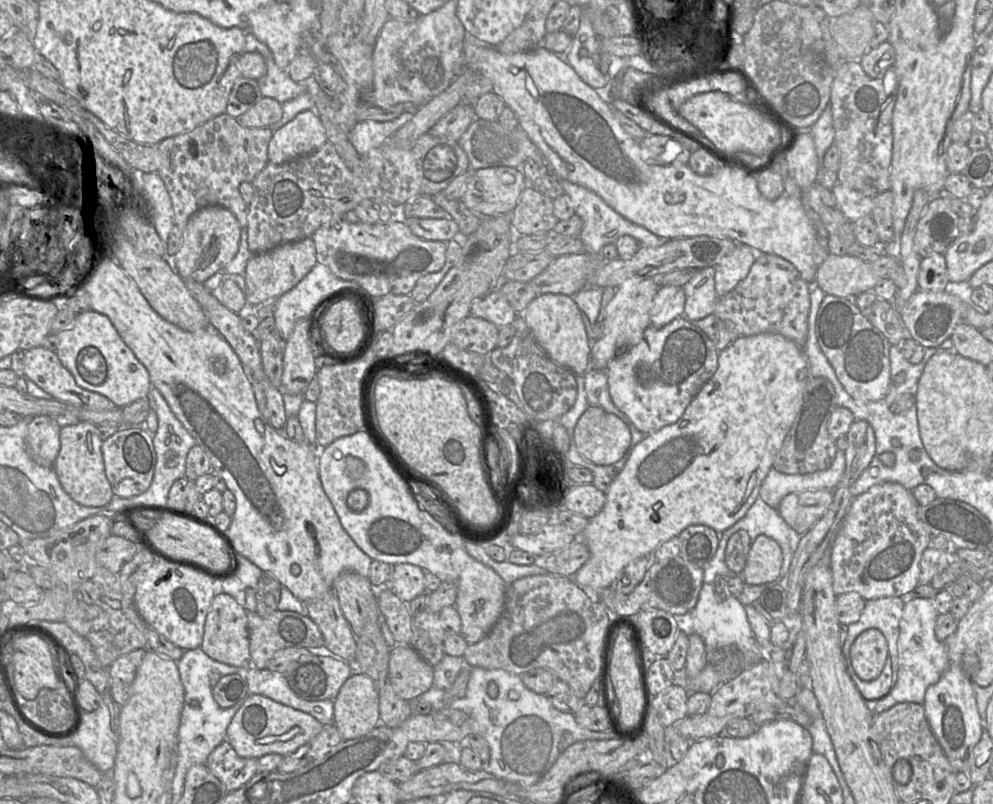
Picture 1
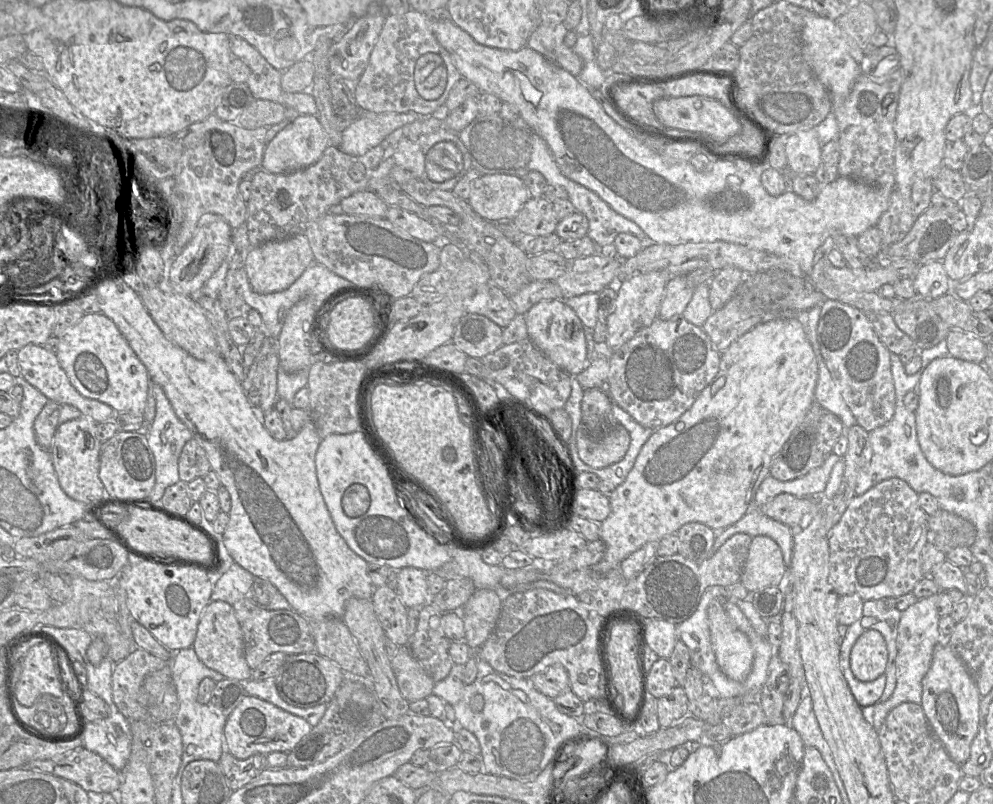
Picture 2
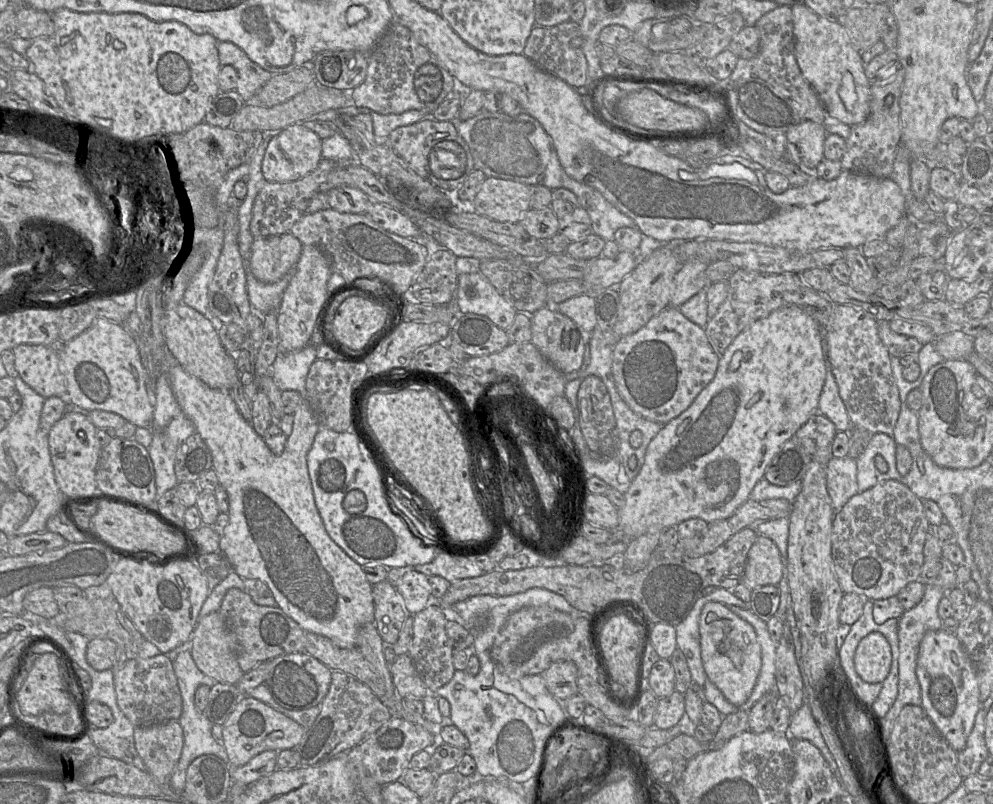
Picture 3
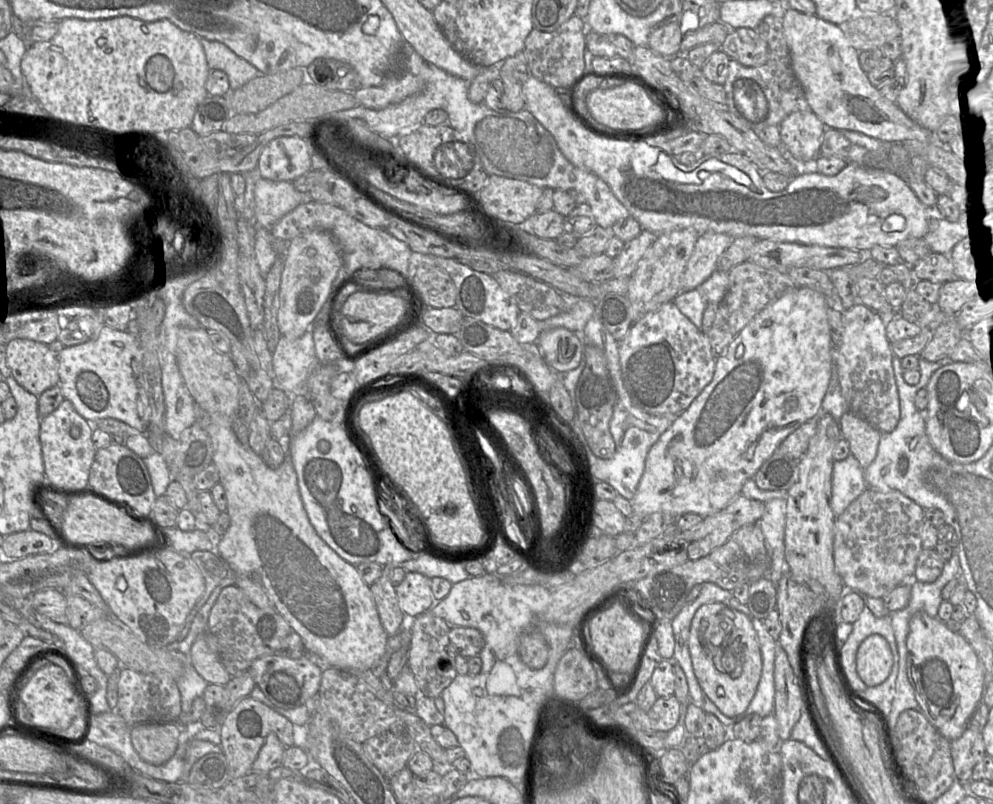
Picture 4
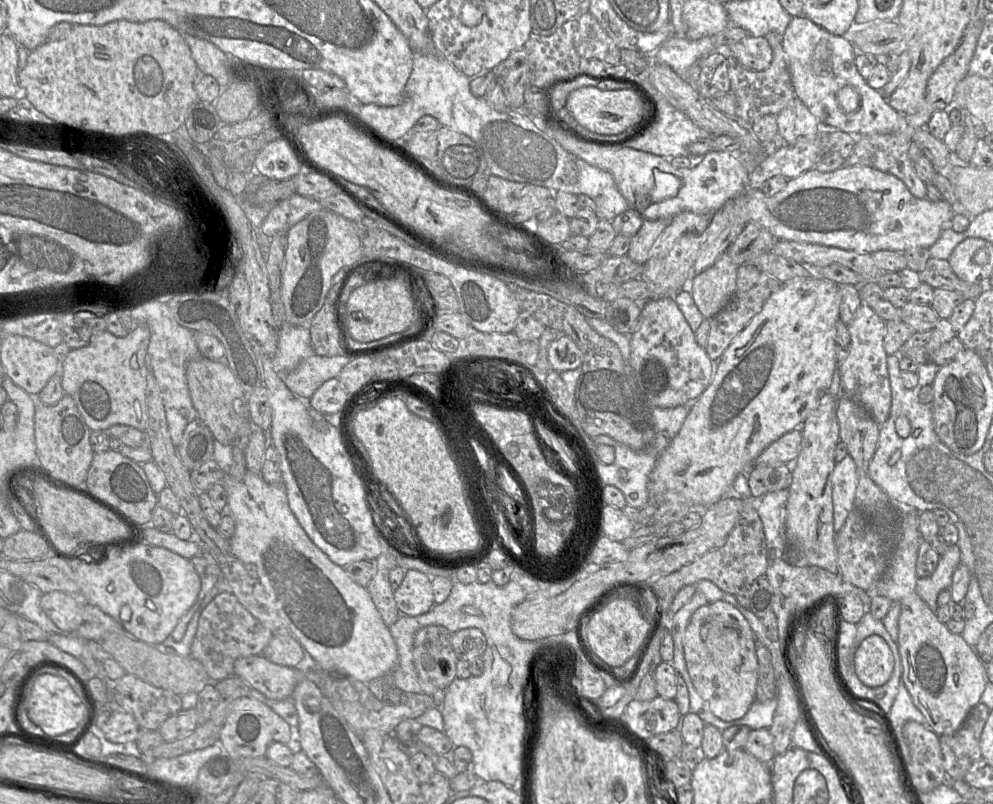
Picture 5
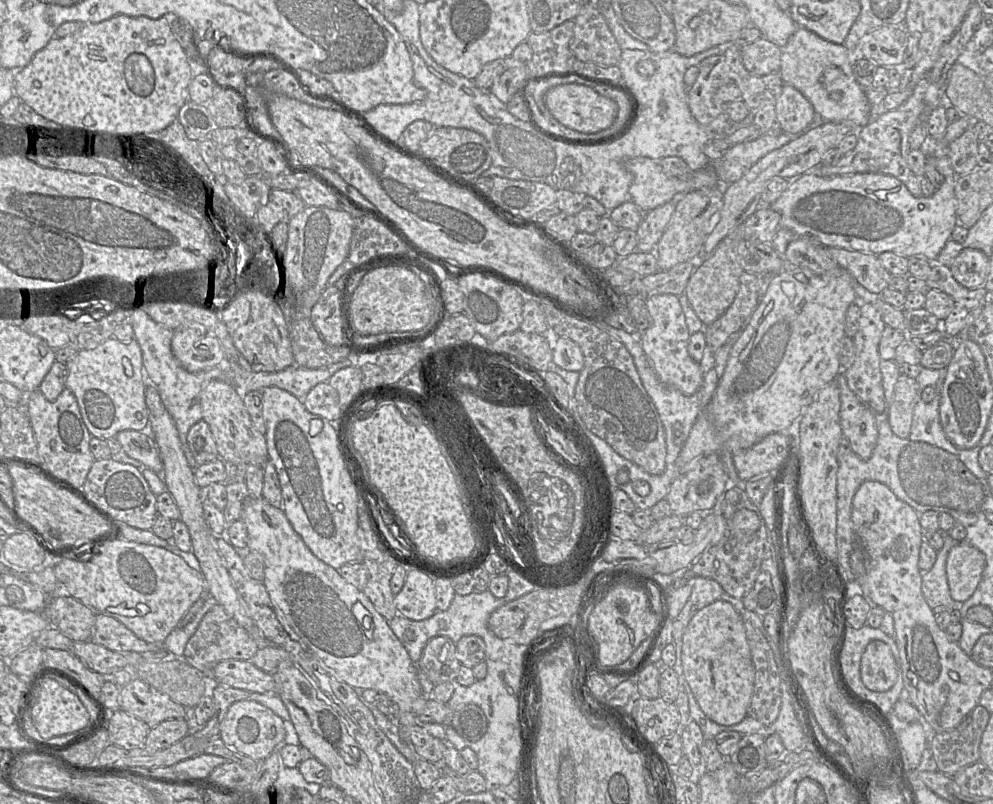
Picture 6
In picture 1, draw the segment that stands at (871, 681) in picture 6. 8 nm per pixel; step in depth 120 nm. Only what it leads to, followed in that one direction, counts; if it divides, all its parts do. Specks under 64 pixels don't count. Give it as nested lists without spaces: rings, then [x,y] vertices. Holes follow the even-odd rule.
[[[877,628],[861,632],[850,648],[852,667],[863,681],[873,681],[880,675],[888,655],[886,638]]]

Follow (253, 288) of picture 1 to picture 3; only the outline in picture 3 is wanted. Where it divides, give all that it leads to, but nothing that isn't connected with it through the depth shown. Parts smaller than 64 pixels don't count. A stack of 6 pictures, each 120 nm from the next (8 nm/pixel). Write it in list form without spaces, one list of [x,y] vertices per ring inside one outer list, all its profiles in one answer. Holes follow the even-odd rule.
[[[290,232],[255,238],[249,252],[249,270],[263,283],[275,283],[297,264],[303,244]]]

